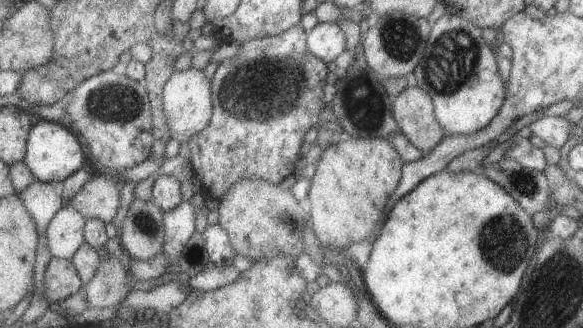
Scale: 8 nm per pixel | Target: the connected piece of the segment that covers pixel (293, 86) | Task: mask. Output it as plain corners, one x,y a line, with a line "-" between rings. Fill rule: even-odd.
298,23
285,29
284,32
273,36
262,36
261,38
252,38
240,45
237,54
232,58
226,58
220,63
211,81
213,83
213,119
208,127
199,131
188,141
191,151
191,164
193,165
196,178
202,183
204,194
210,195
212,198
225,198
226,192
233,187
235,183
246,178
262,178
271,184
278,184
288,175
294,175
296,169
296,161
298,161
298,151
302,145
302,137
304,133
319,120
319,113
323,108
322,103
322,87
325,85
326,64
309,52
308,43
306,41
308,33

